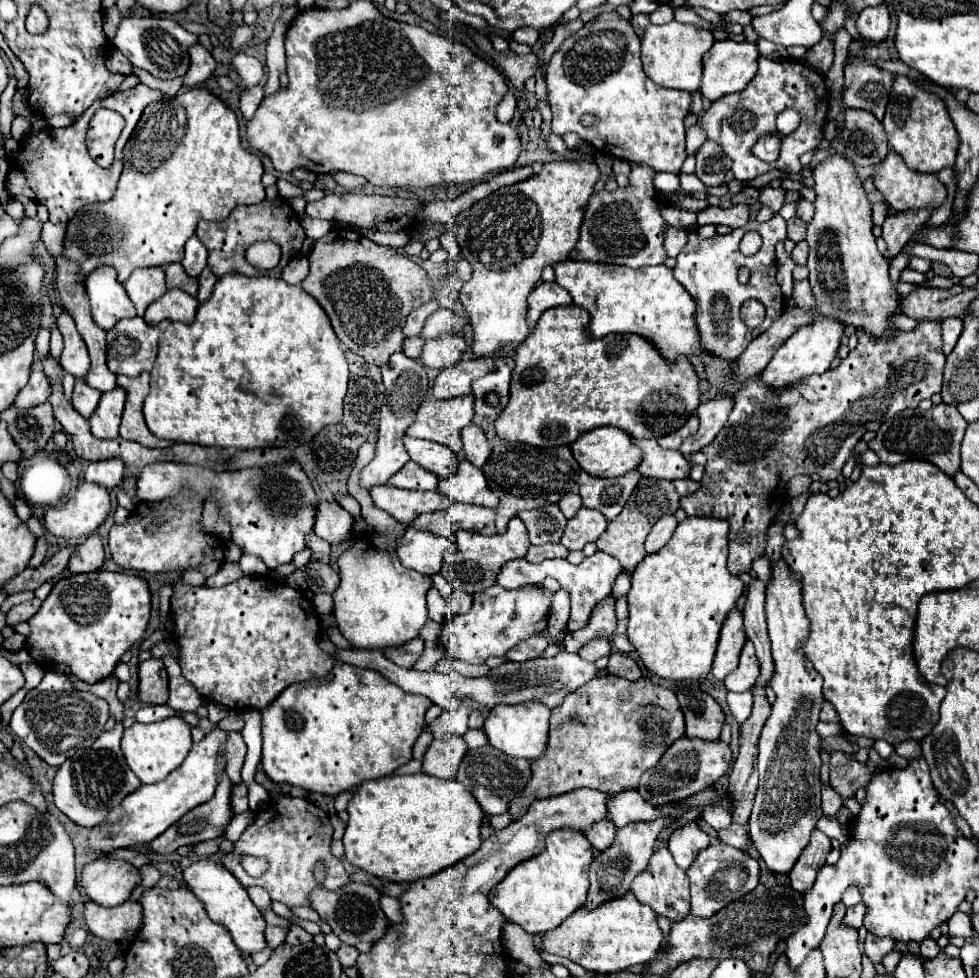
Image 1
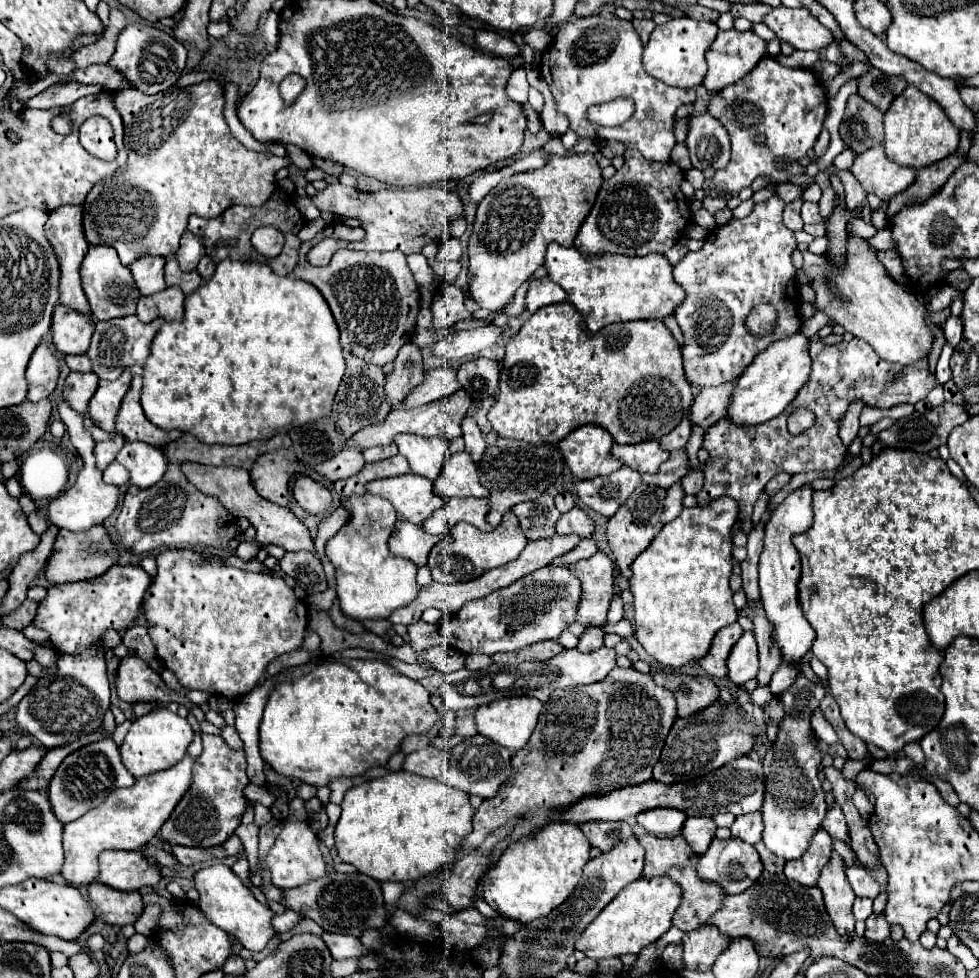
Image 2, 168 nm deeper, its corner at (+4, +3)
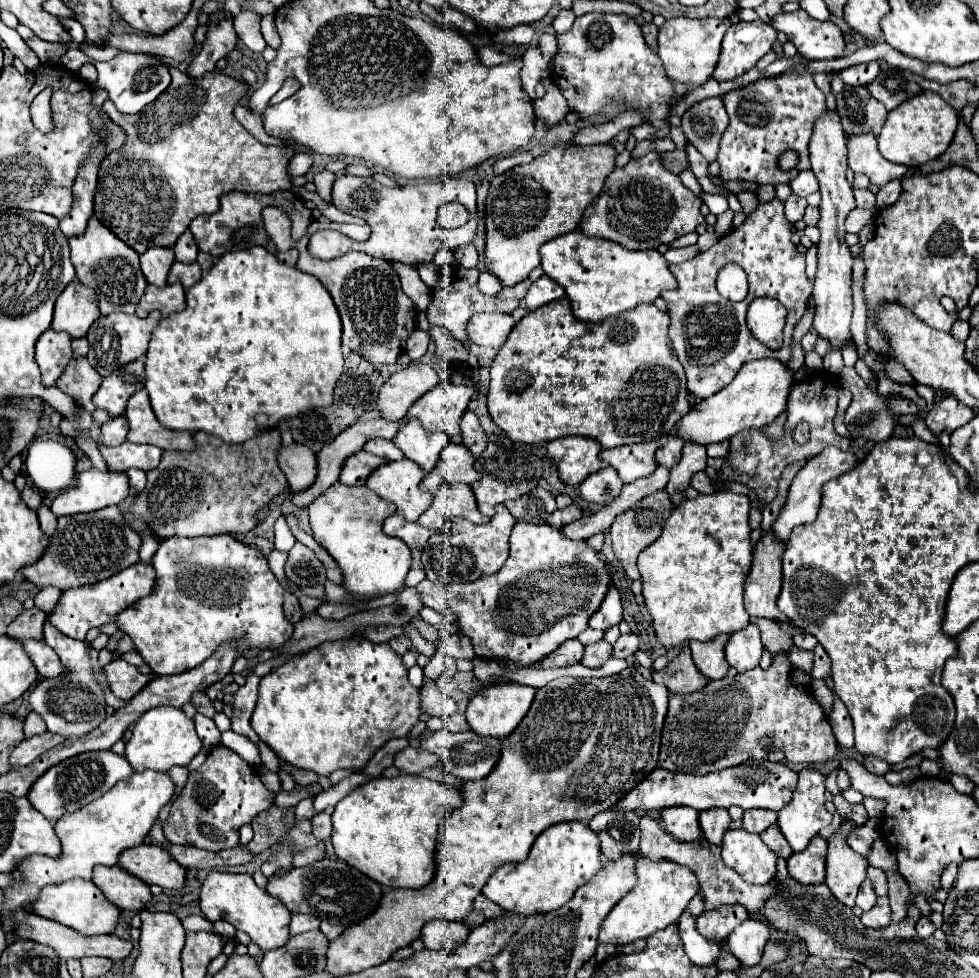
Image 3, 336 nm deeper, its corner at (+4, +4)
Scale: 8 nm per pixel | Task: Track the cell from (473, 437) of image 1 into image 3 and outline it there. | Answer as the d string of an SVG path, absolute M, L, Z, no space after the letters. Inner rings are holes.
M467 410L461 418L461 436L463 436L463 444L469 448L469 452L477 458L485 446L487 446L487 434L483 432L475 412Z

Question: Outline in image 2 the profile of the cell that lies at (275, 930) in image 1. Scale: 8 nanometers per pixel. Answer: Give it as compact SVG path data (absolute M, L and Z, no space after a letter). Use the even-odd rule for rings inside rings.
M285 911L285 913L281 913L281 915L275 915L275 919L273 919L273 927L275 927L277 933L291 931L291 929L299 923L299 919L301 919L299 913L295 913L295 911Z

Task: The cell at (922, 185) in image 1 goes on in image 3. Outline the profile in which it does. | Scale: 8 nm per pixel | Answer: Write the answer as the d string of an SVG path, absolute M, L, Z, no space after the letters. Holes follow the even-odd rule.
M871 134L853 136L847 142L849 148L849 168L853 172L861 172L869 176L871 184L885 186L891 180L901 180L907 174L907 166L893 164L885 160L877 150L877 140Z

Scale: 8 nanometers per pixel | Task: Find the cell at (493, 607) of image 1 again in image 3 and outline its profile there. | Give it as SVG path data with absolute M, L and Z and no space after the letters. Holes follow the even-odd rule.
M517 522L511 532L511 554L499 572L483 576L471 584L449 586L449 608L457 616L459 632L471 638L475 656L491 660L515 660L523 666L533 666L543 656L553 652L563 640L577 638L585 628L591 612L599 608L607 584L611 582L609 570L585 542L567 540L561 530L553 530L549 524Z

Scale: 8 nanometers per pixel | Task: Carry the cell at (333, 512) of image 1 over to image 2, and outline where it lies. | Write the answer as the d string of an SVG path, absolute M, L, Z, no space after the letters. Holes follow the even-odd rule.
M307 475L297 477L297 481L293 485L293 497L305 511L309 511L313 515L327 515L335 509L329 489Z

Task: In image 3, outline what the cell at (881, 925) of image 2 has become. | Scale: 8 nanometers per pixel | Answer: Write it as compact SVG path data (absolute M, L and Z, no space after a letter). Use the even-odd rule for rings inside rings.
M883 896L883 898L877 898L877 904L869 912L863 912L861 922L867 928L887 928L891 924L889 916L891 916L889 900L887 900L887 896Z

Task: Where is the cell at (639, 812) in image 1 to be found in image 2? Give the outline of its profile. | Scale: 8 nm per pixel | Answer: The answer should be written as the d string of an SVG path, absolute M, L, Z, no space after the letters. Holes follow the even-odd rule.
M673 808L649 809L637 815L637 821L645 827L645 831L659 837L679 835L685 819L687 819L685 813L679 813L679 809Z

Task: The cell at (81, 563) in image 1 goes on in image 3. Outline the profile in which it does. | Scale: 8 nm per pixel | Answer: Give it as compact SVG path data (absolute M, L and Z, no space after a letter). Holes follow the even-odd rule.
M117 506L91 512L89 516L61 516L59 526L43 556L35 564L25 566L21 574L39 588L77 588L105 580L119 570L139 562L139 546L141 536L125 524Z

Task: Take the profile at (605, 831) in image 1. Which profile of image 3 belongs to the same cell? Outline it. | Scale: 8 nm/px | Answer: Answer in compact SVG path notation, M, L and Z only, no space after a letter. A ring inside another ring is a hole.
M601 812L591 818L589 828L599 836L601 852L607 860L617 860L623 854L635 854L639 848L639 818L635 812Z

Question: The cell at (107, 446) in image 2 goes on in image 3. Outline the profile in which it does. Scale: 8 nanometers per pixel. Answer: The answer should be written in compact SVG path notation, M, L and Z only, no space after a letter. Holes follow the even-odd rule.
M125 416L113 418L101 426L101 444L103 446L119 446L127 440L127 432L129 432L129 428L127 428Z

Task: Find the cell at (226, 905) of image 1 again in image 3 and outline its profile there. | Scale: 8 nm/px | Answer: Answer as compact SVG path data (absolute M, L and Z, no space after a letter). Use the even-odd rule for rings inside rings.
M217 870L209 872L201 886L199 906L201 906L203 916L209 922L225 920L225 922L233 924L237 930L247 932L251 936L251 940L263 952L279 948L289 940L287 920L291 918L291 912L287 912L287 908L283 904L279 904L279 900L275 900L273 896L263 892L249 874L229 874L229 872L217 872Z

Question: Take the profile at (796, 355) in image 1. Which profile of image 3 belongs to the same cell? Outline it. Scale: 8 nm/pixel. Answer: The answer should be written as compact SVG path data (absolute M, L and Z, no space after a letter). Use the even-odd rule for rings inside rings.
M777 358L751 360L751 364L743 364L735 380L727 388L723 388L723 392L717 392L715 396L709 396L693 406L691 412L679 422L677 432L685 442L693 440L707 446L711 442L723 442L749 428L763 428L785 412L793 382L795 374Z

